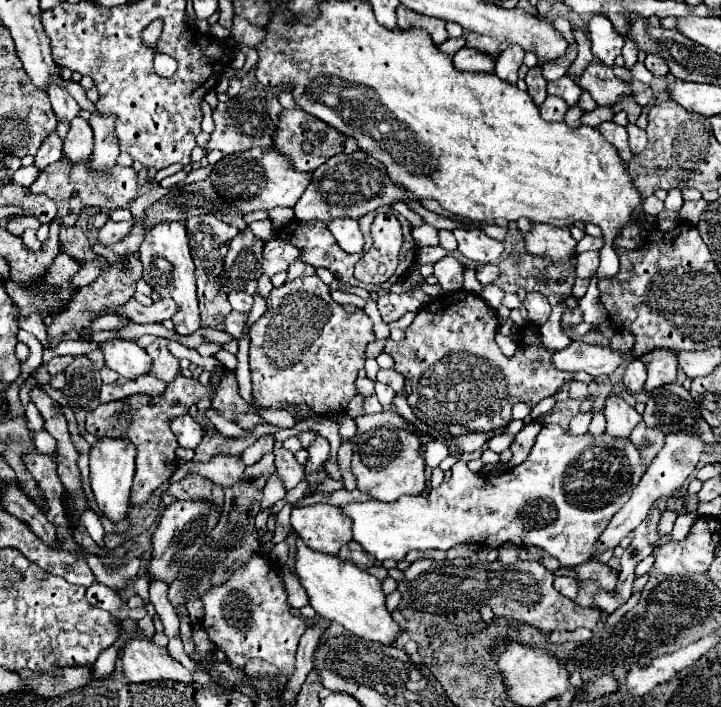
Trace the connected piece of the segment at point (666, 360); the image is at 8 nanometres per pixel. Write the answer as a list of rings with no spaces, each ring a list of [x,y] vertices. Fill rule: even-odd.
[[[655,349],[641,357],[641,361],[647,365],[647,381],[643,393],[651,393],[653,389],[675,381],[677,357],[669,353],[669,349]]]

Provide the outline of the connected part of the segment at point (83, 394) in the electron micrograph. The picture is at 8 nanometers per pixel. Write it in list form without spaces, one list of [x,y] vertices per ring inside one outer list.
[[[77,357],[65,369],[65,375],[67,375],[67,385],[63,393],[69,399],[69,405],[73,407],[79,419],[77,421],[79,431],[85,433],[85,415],[99,405],[99,389],[101,389],[99,369],[87,357]]]

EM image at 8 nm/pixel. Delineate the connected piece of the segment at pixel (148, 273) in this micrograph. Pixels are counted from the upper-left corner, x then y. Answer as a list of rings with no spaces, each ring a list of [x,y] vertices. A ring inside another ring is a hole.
[[[161,221],[159,225],[149,227],[149,233],[145,233],[145,241],[139,247],[139,255],[143,263],[143,279],[161,297],[171,297],[179,305],[179,313],[173,317],[175,331],[179,335],[193,335],[201,327],[201,317],[199,317],[197,293],[195,293],[195,265],[189,253],[185,221],[175,221],[175,223]]]

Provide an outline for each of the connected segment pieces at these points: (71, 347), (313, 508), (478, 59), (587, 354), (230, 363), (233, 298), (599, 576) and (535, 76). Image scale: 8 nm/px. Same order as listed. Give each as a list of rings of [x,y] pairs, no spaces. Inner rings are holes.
[[[65,340],[59,343],[57,347],[50,349],[55,357],[65,355],[80,356],[97,350],[99,345],[99,343],[91,342],[89,340]]]
[[[329,503],[293,507],[291,525],[307,547],[327,555],[337,555],[339,549],[353,539],[353,523],[341,513],[339,507]]]
[[[463,47],[453,55],[453,63],[459,71],[477,71],[477,73],[491,73],[495,69],[495,57],[485,53],[477,53],[477,49]]]
[[[571,343],[569,347],[553,353],[553,363],[561,371],[587,371],[593,377],[611,375],[621,363],[633,359],[633,349],[627,353],[613,351],[609,345],[587,345],[587,343]]]
[[[219,349],[219,351],[217,351],[213,357],[217,357],[219,362],[227,371],[234,371],[236,369],[237,357],[235,357],[235,355],[231,355],[229,351],[225,351],[225,349]]]
[[[235,291],[235,293],[229,293],[229,303],[235,311],[241,311],[241,313],[249,313],[251,307],[253,307],[253,297],[247,295],[247,293],[241,293],[241,291]]]
[[[597,559],[587,561],[579,567],[573,567],[573,569],[557,569],[553,575],[555,577],[557,575],[573,575],[577,579],[591,579],[605,591],[615,591],[615,587],[617,587],[617,571]]]
[[[539,65],[531,67],[531,69],[527,71],[527,75],[525,75],[525,83],[527,83],[527,93],[531,95],[531,99],[533,99],[537,105],[541,105],[541,103],[545,101],[545,97],[547,97],[547,91],[545,91],[547,79],[543,77],[543,69],[541,69]]]

